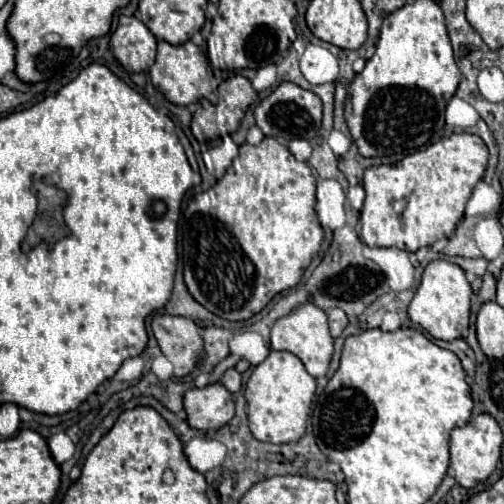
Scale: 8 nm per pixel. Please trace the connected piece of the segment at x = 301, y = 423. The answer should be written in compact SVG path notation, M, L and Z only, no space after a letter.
M270 351L270 355L254 367L246 383L248 425L258 441L294 443L306 431L312 397L316 393L316 379L304 369L302 361L288 351Z

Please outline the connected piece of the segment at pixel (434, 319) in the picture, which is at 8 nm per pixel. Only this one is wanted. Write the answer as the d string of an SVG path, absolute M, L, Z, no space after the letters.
M444 259L432 261L426 265L420 287L410 301L410 307L408 307L410 321L426 329L434 339L454 341L462 337L462 333L468 329L470 297L472 297L472 289L460 265L448 263Z

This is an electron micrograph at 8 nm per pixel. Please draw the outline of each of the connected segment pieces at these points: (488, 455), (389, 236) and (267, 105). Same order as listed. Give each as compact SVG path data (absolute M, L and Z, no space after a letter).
M486 413L474 417L468 425L454 429L450 435L450 475L456 479L458 485L466 489L484 483L494 473L500 461L500 447L502 447L502 431L494 421L494 417Z
M454 133L406 155L396 165L370 167L364 173L364 207L360 211L360 239L368 247L398 247L418 251L442 237L450 237L464 215L466 201L484 177L488 149L478 135Z
M280 83L254 111L256 125L262 129L266 137L274 137L280 143L288 143L292 139L312 139L320 131L322 125L322 101L316 93L306 91L294 83Z

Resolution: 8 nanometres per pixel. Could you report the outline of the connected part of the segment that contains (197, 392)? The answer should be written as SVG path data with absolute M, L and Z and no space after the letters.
M210 383L202 389L190 389L184 395L184 409L190 427L202 431L220 429L234 417L232 393L220 383Z

